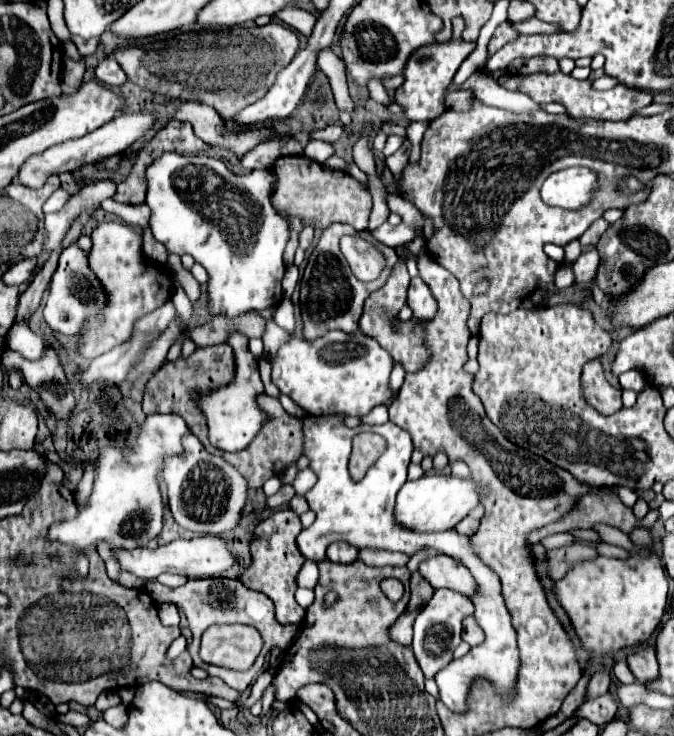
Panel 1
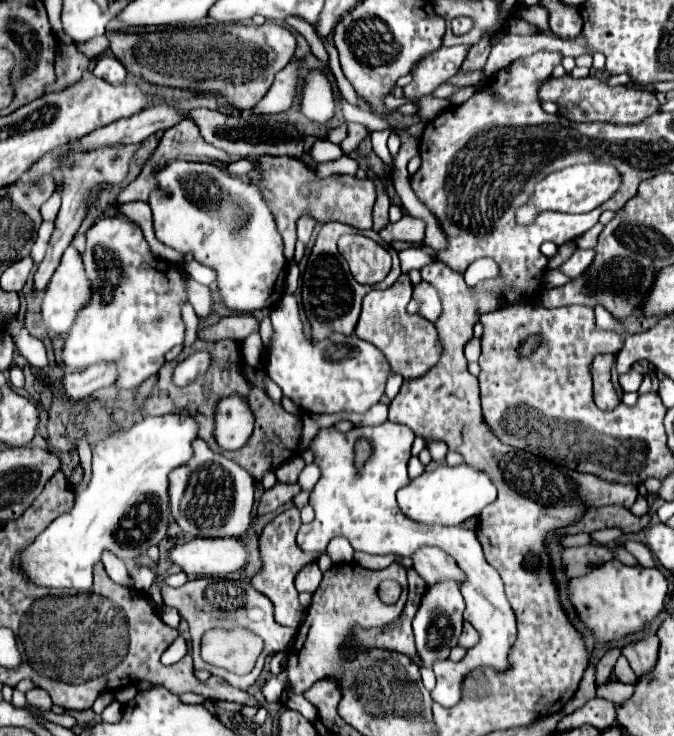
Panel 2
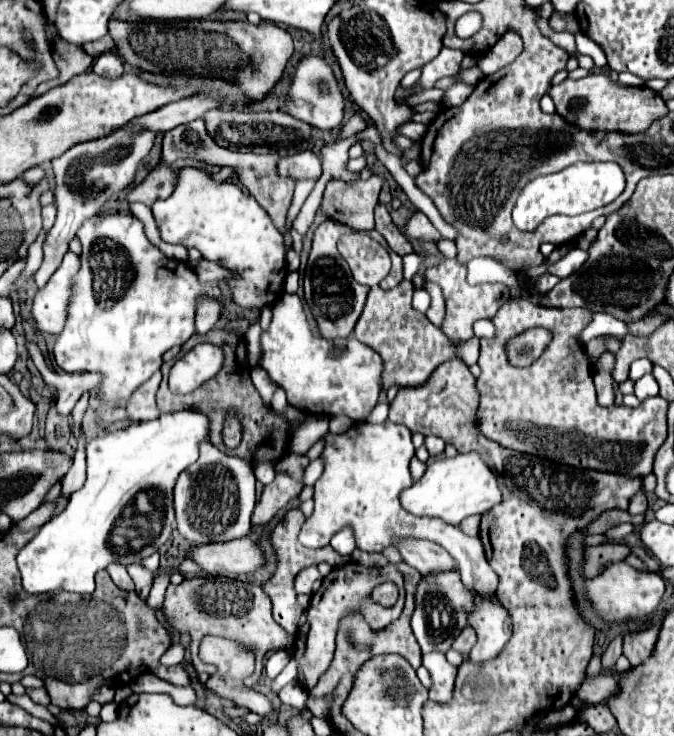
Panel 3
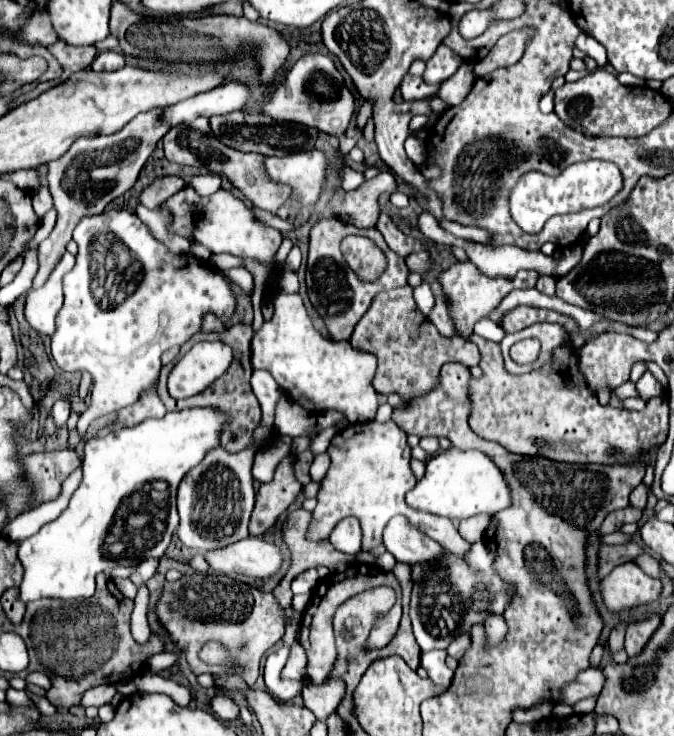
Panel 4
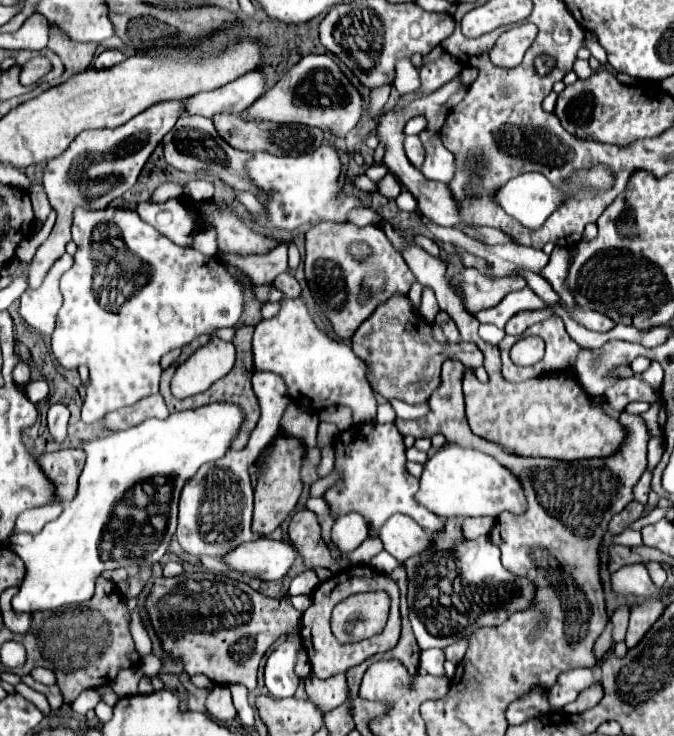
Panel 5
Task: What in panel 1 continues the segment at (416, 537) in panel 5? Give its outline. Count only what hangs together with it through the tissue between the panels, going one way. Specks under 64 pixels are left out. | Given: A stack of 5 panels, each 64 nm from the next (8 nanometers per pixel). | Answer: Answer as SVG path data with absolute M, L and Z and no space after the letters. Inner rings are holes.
M438 554L434 558L426 558L420 562L418 572L434 586L434 588L450 588L464 596L474 594L476 582L472 574L458 564L454 558L446 554Z

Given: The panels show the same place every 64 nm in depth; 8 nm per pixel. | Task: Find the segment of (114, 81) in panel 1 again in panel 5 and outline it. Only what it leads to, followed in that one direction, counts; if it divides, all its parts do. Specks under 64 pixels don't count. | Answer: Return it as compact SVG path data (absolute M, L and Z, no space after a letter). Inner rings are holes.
M102 50L98 56L96 56L96 60L94 60L94 68L96 70L106 70L106 68L112 68L112 66L116 66L116 64L120 64L122 60L124 60L126 56L120 52L120 50Z

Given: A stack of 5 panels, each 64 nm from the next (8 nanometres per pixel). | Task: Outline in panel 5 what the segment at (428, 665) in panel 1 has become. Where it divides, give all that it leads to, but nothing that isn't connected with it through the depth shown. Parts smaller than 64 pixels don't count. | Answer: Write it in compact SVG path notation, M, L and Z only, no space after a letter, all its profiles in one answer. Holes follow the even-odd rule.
M448 518L444 532L432 536L432 548L416 558L398 562L376 554L370 560L370 566L384 574L390 574L400 564L406 566L408 574L408 618L420 650L444 648L456 640L470 638L476 628L498 626L508 616L528 610L536 598L536 584L532 584L532 580L518 578L502 566L500 548L492 538L464 538L456 518ZM446 552L448 556L440 556Z

